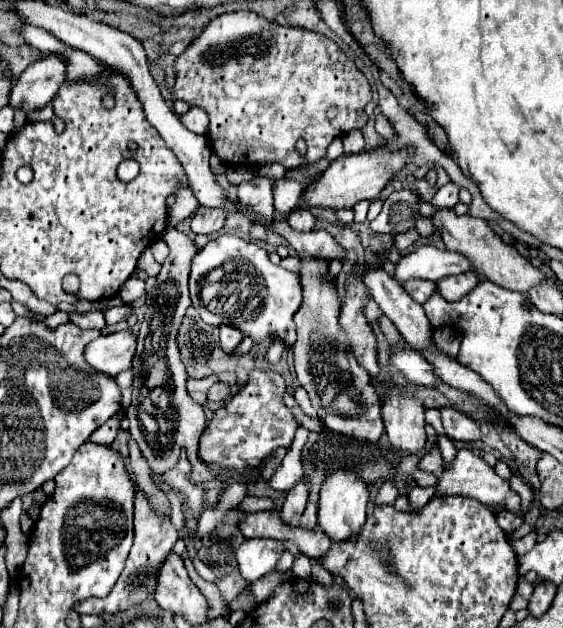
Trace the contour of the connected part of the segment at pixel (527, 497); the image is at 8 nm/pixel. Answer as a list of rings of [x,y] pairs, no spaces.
[[[511,473],[509,483],[511,483],[511,489],[513,489],[513,491],[517,491],[517,493],[521,495],[521,513],[525,513],[525,511],[529,509],[531,499],[533,499],[531,487],[529,487],[529,485],[523,481],[523,477],[521,477],[519,473]]]

